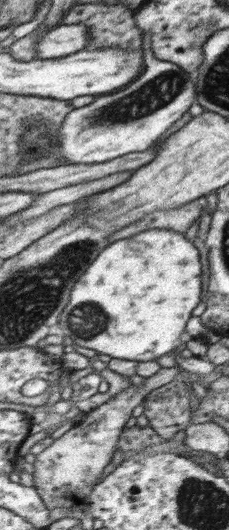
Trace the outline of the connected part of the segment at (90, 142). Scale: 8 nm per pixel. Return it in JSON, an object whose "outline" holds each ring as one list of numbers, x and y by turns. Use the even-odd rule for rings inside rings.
{"outline":[[146,50,146,72,142,76,128,83,123,90,106,95,98,95,94,101,80,108,69,112,68,118,61,127,61,135,58,135,59,149,57,152,65,158,65,164,98,164,108,162,119,156,130,152,144,152,152,148,160,136,176,122,190,105,197,100,197,75,195,72,188,72,177,64,158,60]]}

